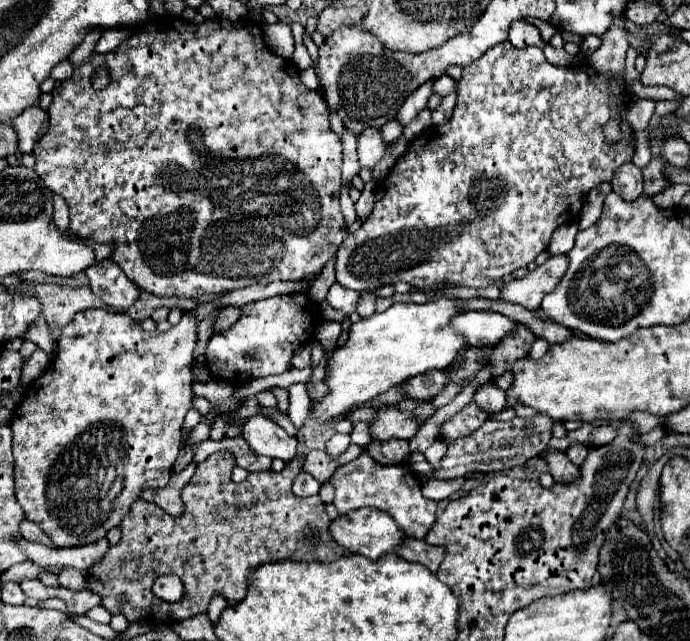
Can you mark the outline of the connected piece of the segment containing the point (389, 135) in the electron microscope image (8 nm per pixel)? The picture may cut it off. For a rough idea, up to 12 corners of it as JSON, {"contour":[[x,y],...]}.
{"contour":[[395,118],[381,128],[383,140],[389,144],[403,132],[403,124]]}

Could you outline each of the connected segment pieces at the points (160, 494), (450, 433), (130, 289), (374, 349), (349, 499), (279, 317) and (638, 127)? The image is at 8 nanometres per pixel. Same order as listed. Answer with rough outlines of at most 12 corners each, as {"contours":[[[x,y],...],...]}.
{"contours":[[[195,464],[173,474],[165,488],[145,490],[171,516],[183,514],[181,488],[191,480]],[[471,402],[439,426],[439,440],[451,444],[473,434],[491,414]],[[111,260],[85,274],[107,306],[127,310],[141,290]],[[457,300],[351,324],[309,414],[335,420],[467,344]],[[363,454],[329,482],[339,514],[371,506],[423,540],[437,504],[407,464]],[[307,294],[249,302],[205,348],[215,378],[245,384],[291,368],[313,338]],[[653,100],[629,104],[626,120],[634,132],[645,130],[653,116]]]}

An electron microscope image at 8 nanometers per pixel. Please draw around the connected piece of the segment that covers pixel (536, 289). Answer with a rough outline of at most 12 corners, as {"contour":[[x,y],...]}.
{"contour":[[547,258],[527,276],[503,284],[499,300],[539,316],[543,296],[563,278],[569,260]]}

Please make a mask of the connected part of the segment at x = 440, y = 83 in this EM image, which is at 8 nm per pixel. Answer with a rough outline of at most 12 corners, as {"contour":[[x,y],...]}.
{"contour":[[443,76],[435,82],[433,90],[447,96],[457,90],[457,80]]}

